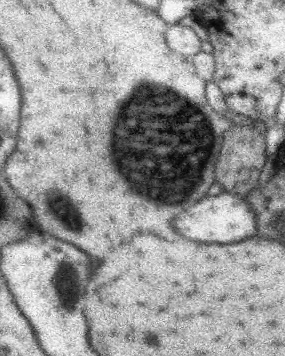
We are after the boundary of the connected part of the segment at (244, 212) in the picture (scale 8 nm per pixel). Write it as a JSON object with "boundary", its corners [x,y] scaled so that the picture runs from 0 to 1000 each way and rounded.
{"boundary":[[[775,539],[754,553],[723,553],[660,581],[646,598],[611,604],[611,643],[625,660],[695,677],[695,683],[828,683],[856,666],[884,666],[898,654],[895,610],[856,556],[811,542]]]}

